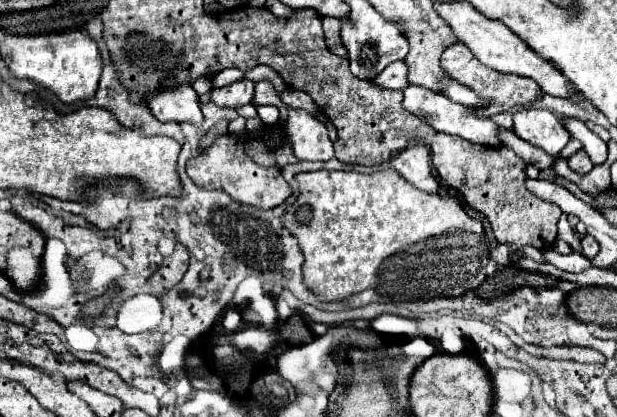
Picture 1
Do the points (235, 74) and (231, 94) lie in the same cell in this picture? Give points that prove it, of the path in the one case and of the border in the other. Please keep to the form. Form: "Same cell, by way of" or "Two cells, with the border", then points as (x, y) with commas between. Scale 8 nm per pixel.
Two cells, with the border (211, 92), (214, 89), (226, 87), (226, 85), (235, 83), (236, 81), (242, 80), (244, 78)

